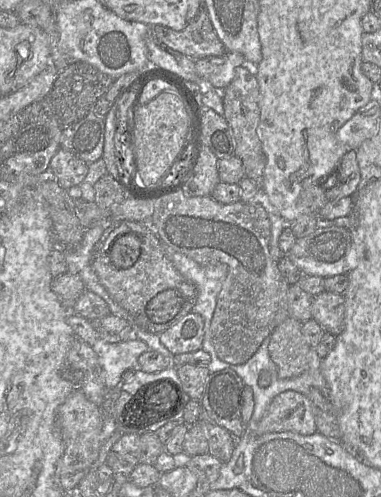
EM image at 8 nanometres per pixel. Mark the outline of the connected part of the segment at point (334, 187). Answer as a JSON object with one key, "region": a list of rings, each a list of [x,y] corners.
{"region":[[[348,150],[336,171],[324,181],[328,201],[352,197],[360,183],[360,169],[355,150]]]}

